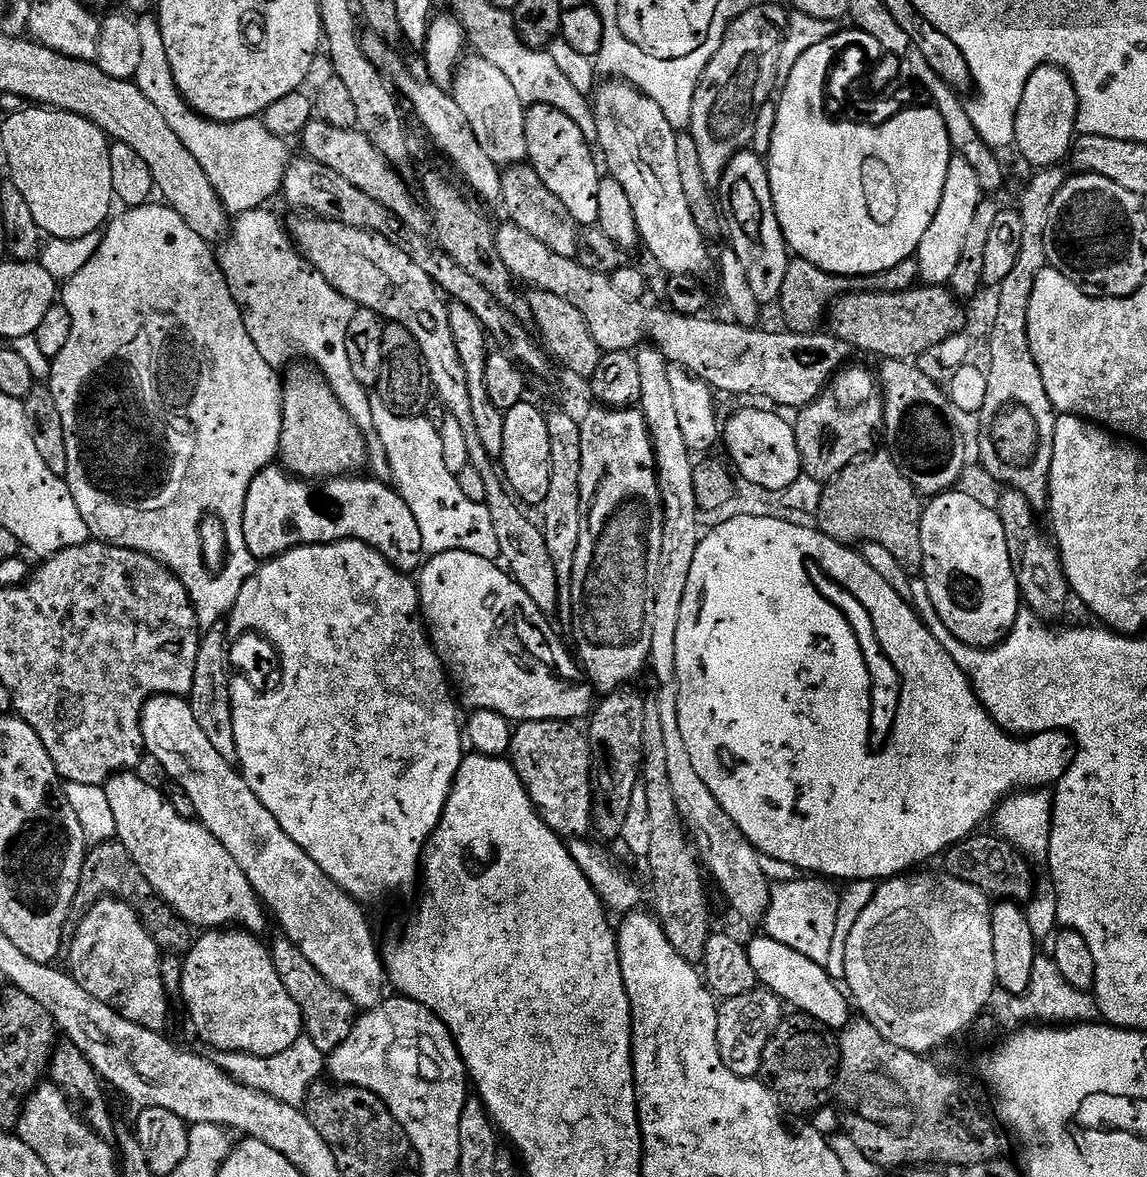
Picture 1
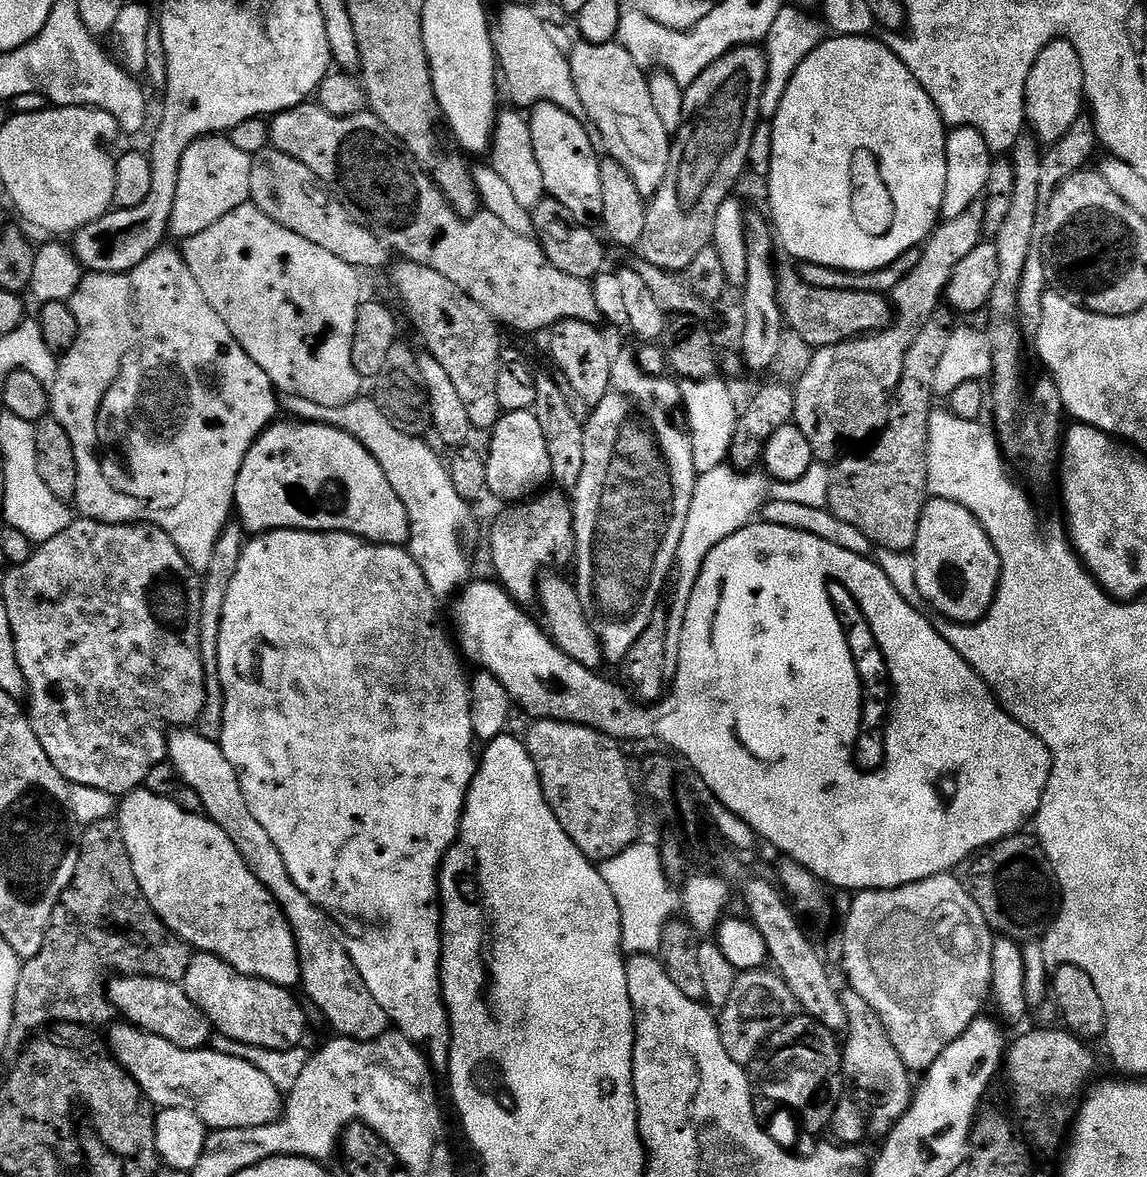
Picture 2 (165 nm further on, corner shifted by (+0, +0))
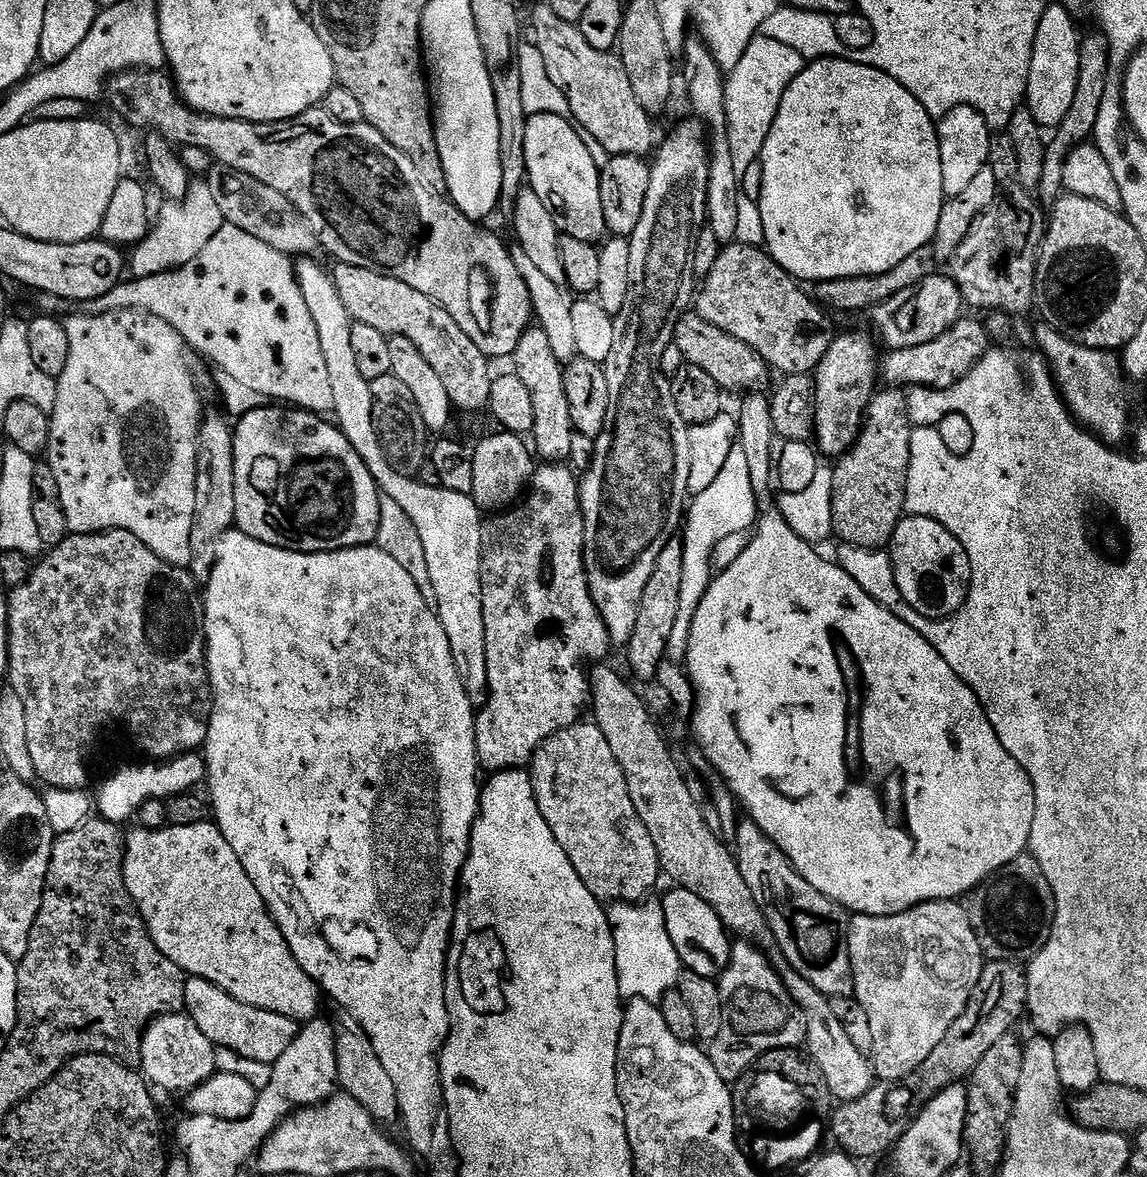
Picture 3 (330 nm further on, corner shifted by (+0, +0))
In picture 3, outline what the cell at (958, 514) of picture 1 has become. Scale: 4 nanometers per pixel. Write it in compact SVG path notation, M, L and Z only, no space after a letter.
M924 514L928 516L911 516L905 515L900 521L900 525L894 530L890 541L892 547L893 562L896 563L895 571L901 576L913 576L915 583L918 585L918 591L923 597L930 598L937 606L947 609L949 604L954 604L957 608L961 608L964 600L968 596L968 588L972 584L972 567L970 566L970 558L968 551L964 549L963 539L959 535L956 536L943 524L943 519L937 518L932 514Z

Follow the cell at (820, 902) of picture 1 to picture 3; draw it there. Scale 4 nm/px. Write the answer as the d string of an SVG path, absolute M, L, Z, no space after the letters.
M659 901L646 902L628 909L616 922L616 969L620 974L621 993L628 998L640 998L648 991L659 993L661 990L675 989L682 971L681 953L666 919L665 907Z

